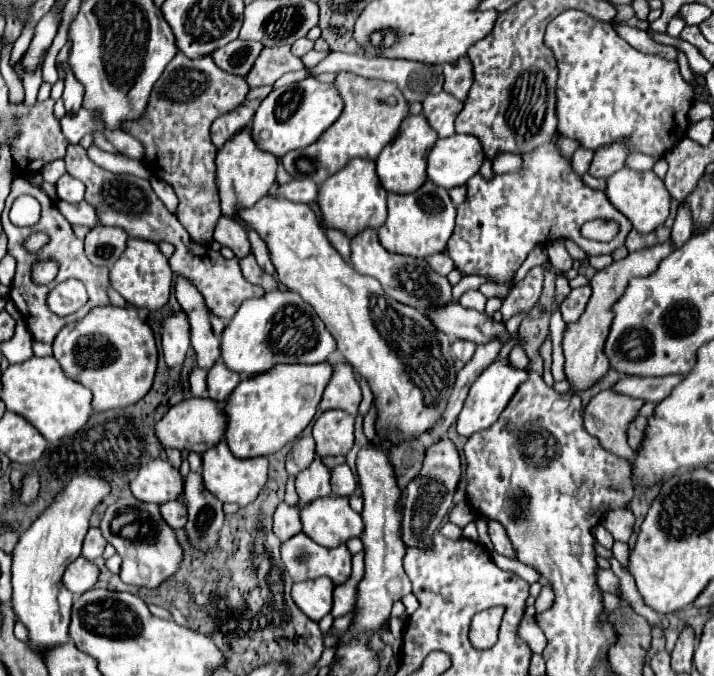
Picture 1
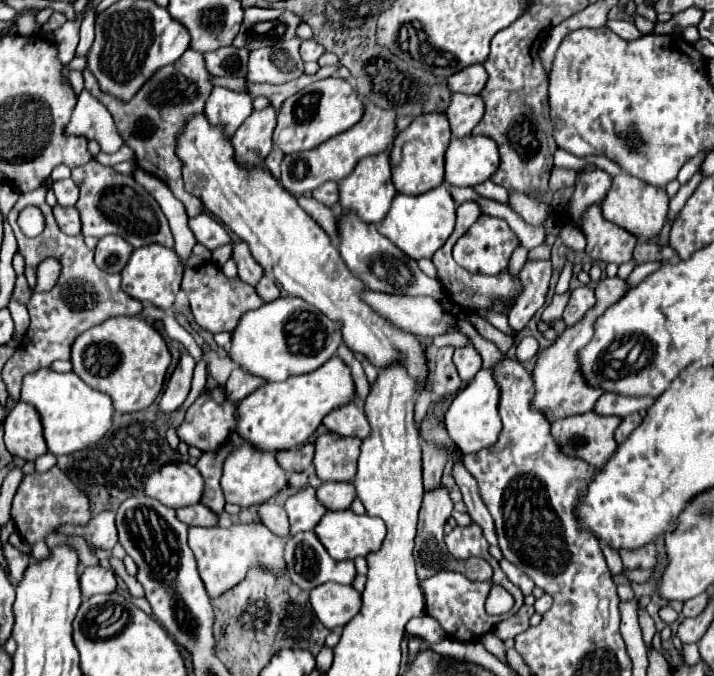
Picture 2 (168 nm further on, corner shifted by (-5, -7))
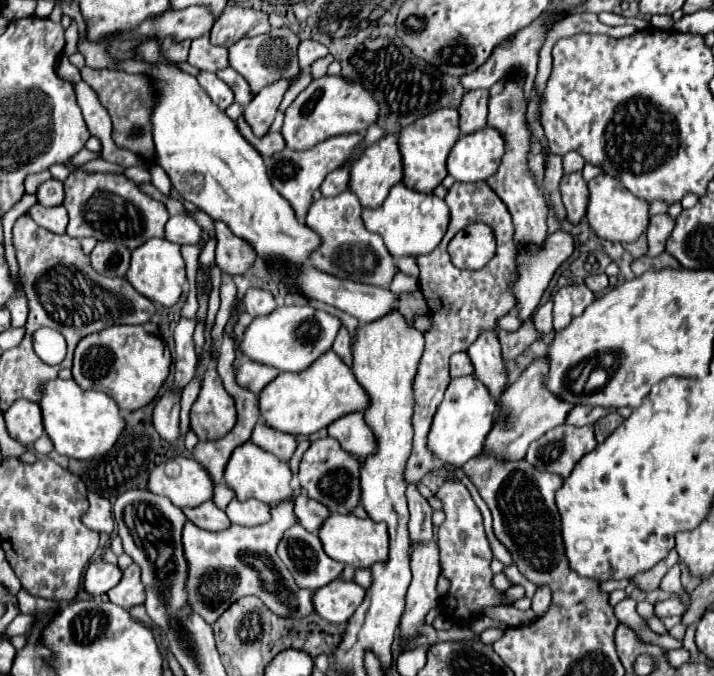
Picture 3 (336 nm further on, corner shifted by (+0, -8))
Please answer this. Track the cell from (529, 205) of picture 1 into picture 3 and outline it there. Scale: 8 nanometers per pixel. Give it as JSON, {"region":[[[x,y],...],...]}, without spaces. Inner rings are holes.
{"region":[[[469,224],[451,240],[449,254],[457,268],[479,270],[495,254],[495,236],[485,224]]]}

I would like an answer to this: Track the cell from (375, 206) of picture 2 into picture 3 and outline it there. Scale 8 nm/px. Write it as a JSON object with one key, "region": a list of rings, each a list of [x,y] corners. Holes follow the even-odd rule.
{"region":[[[385,134],[379,142],[367,146],[363,150],[363,154],[355,160],[355,164],[351,166],[349,188],[351,188],[351,192],[357,194],[361,206],[365,206],[365,208],[379,208],[379,204],[383,204],[383,200],[387,198],[389,190],[401,178],[403,178],[403,162],[401,162],[401,152],[399,152],[399,144],[397,144],[397,136]]]}

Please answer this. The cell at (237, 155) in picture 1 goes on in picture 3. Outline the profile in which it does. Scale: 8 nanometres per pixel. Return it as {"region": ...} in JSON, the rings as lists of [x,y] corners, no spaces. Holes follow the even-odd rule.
{"region":[[[283,78],[283,80],[277,80],[275,84],[269,84],[245,108],[245,120],[253,128],[255,136],[267,134],[269,126],[275,120],[275,114],[277,114],[281,100],[283,100],[283,94],[289,90],[291,82],[293,82],[293,78]]]}

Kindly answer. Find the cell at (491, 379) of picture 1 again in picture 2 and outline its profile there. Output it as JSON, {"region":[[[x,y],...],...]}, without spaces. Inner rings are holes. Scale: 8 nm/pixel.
{"region":[[[480,369],[476,373],[476,377],[464,387],[464,391],[460,391],[456,395],[444,421],[446,421],[450,439],[458,445],[458,449],[462,453],[476,453],[476,451],[492,447],[492,443],[496,443],[496,439],[502,431],[502,423],[500,423],[500,415],[498,415],[498,401],[500,401],[500,389],[492,375],[492,369]]]}

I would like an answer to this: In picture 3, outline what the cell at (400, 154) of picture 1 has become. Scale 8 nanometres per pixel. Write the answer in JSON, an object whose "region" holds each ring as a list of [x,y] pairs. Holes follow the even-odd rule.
{"region":[[[455,108],[435,110],[415,120],[415,124],[403,128],[403,132],[399,134],[399,150],[403,154],[403,184],[417,192],[433,192],[447,176],[445,162],[459,136],[459,112]]]}

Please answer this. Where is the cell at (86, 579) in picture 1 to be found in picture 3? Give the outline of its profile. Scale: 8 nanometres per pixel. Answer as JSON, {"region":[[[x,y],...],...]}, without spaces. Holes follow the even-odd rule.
{"region":[[[103,560],[93,562],[85,572],[85,590],[89,594],[107,594],[111,588],[115,588],[121,580],[123,572],[115,564],[107,564]]]}

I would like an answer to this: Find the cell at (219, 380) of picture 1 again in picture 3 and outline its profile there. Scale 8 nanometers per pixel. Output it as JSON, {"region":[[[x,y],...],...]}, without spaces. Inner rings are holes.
{"region":[[[243,362],[237,370],[237,382],[239,386],[259,394],[273,378],[277,378],[277,374],[279,374],[277,368],[255,364],[255,362]]]}

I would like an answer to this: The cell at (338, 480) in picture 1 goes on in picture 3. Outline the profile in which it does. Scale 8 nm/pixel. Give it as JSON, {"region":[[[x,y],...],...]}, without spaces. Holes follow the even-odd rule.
{"region":[[[301,492],[293,500],[293,508],[295,508],[297,522],[309,532],[317,532],[325,522],[325,518],[329,516],[329,510],[321,502],[315,502],[309,496],[305,496],[305,492]]]}

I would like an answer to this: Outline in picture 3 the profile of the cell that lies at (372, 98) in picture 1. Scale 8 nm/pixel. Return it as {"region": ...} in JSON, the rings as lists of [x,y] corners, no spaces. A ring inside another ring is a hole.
{"region":[[[359,134],[333,136],[331,140],[323,140],[323,144],[317,144],[315,148],[311,148],[307,152],[295,152],[295,150],[285,148],[265,160],[267,162],[267,176],[273,184],[273,188],[291,204],[297,220],[301,220],[301,222],[305,220],[305,214],[313,202],[313,192],[321,186],[321,182],[325,180],[325,176],[329,172],[333,172],[335,168],[343,166],[343,162],[347,162],[347,158],[355,150],[355,146],[361,142],[361,138],[363,136],[359,136]]]}

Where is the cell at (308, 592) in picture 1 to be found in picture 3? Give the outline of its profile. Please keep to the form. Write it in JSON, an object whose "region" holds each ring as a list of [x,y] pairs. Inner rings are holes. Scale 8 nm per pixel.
{"region":[[[333,580],[331,584],[315,590],[313,604],[315,604],[315,612],[321,618],[333,624],[341,624],[353,616],[353,612],[359,608],[363,598],[365,598],[365,590],[357,582]]]}

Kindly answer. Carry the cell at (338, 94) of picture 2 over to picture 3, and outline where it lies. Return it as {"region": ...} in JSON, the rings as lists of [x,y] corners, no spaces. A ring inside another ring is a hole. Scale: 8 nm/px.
{"region":[[[321,76],[313,80],[285,112],[283,138],[291,150],[309,150],[315,144],[339,134],[363,134],[379,118],[379,104],[361,84],[343,76]]]}

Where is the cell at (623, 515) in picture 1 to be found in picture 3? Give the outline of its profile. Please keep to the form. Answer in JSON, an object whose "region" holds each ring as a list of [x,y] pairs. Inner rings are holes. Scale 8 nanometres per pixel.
{"region":[[[671,550],[671,552],[669,552],[669,556],[667,556],[665,560],[661,560],[661,562],[659,562],[655,568],[651,568],[649,572],[637,574],[637,576],[633,578],[633,582],[635,582],[635,584],[639,584],[639,588],[641,588],[643,592],[651,592],[651,590],[659,588],[661,578],[667,574],[667,570],[669,570],[677,560],[679,560],[677,552],[675,552],[675,550]]]}

